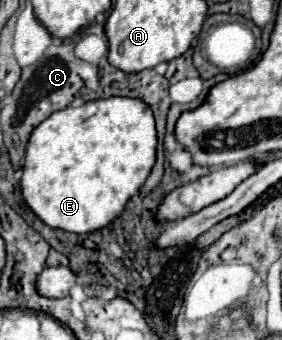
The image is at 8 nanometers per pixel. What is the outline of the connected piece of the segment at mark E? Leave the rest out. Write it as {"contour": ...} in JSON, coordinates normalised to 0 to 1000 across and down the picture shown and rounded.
{"contour":[[[383,285],[312,297],[291,315],[234,315],[184,332],[121,385],[92,432],[92,468],[78,491],[78,574],[99,609],[177,668],[312,685],[376,668],[440,621],[447,597],[496,562],[553,474],[553,368],[539,321],[461,285]]]}

